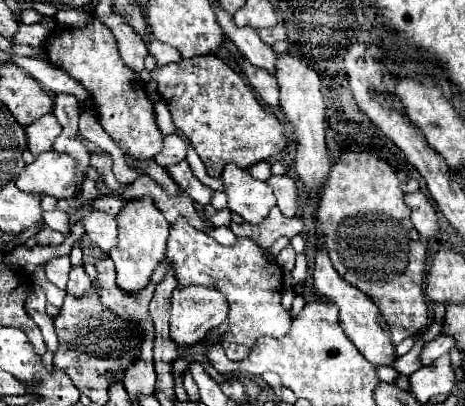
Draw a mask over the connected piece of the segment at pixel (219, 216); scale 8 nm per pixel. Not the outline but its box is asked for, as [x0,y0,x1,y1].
[204,204,230,226]

